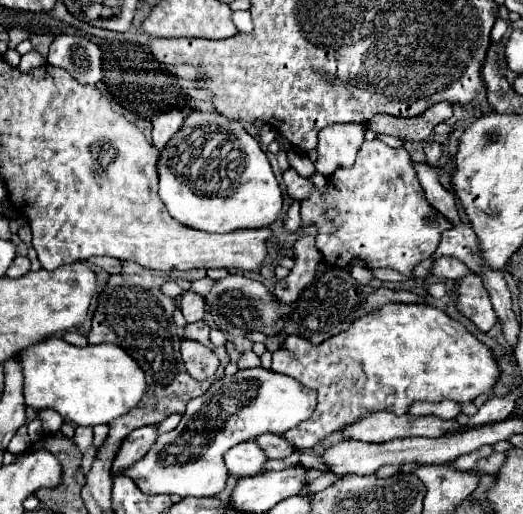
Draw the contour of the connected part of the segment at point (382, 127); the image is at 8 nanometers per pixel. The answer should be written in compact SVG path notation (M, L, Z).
M437 103L431 105L425 113L417 117L391 117L385 113L375 115L369 121L369 129L375 131L377 135L387 133L393 137L399 137L403 141L423 141L429 137L433 127L445 119L451 117L451 105L449 103Z

